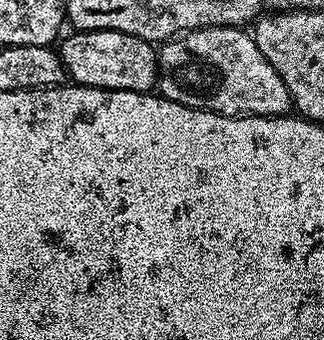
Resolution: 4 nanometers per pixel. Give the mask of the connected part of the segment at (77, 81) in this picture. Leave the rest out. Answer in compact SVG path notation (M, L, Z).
M74 30L69 34L66 41L61 41L60 55L66 75L75 85L125 92L150 92L157 85L158 54L151 41L116 30Z

